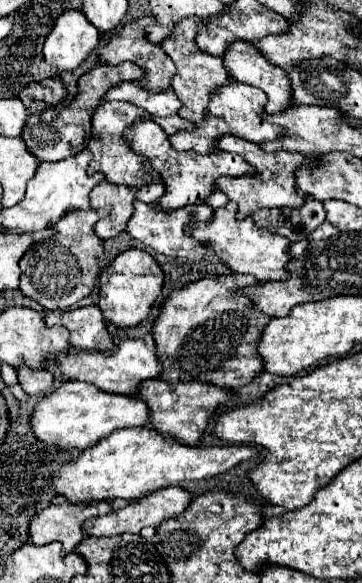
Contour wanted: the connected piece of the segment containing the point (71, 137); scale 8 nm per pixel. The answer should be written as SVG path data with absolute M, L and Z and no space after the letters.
M121 63L121 65L97 65L93 67L89 73L85 73L79 79L79 93L75 97L75 101L65 107L59 109L55 113L55 107L43 111L43 113L35 113L27 117L25 123L25 131L21 133L21 139L27 143L29 151L39 159L39 161L61 161L67 159L71 155L77 155L79 151L83 151L89 143L93 125L91 125L91 117L97 109L97 105L103 103L105 93L113 87L119 85L123 81L139 81L145 77L145 71L135 65L135 63Z

